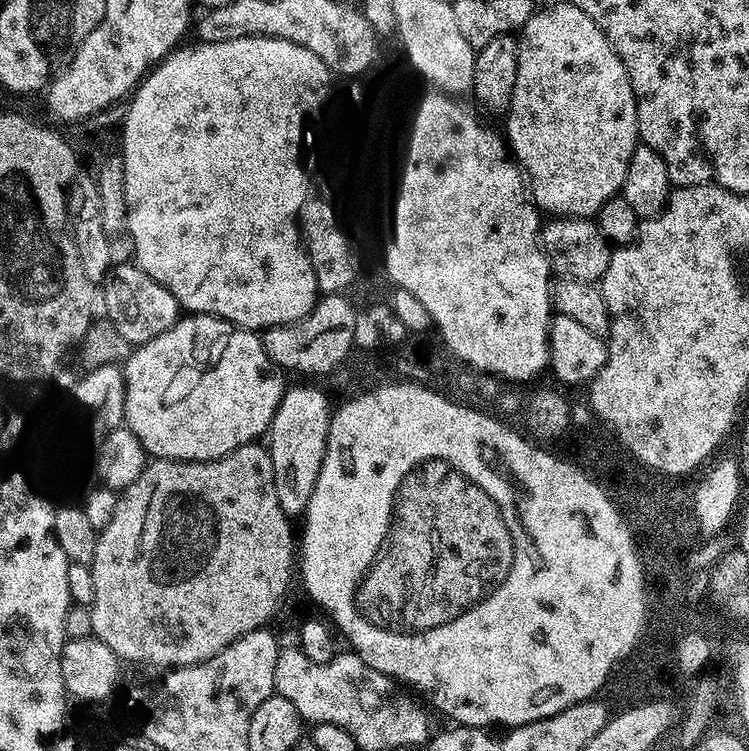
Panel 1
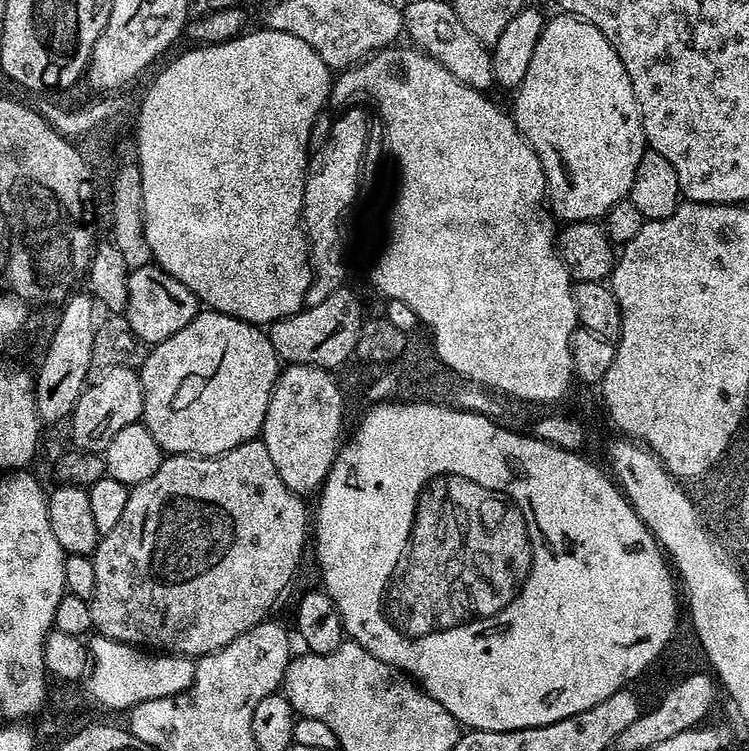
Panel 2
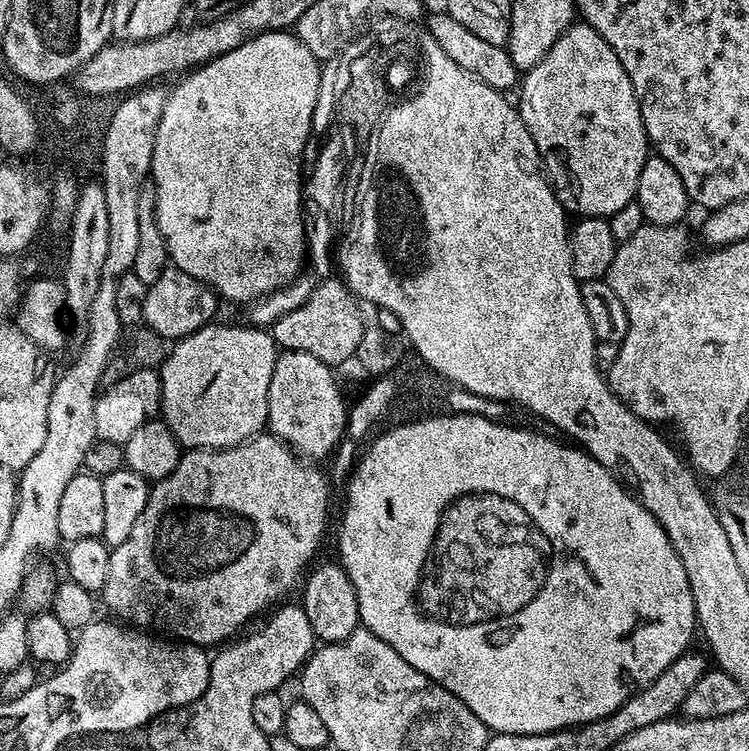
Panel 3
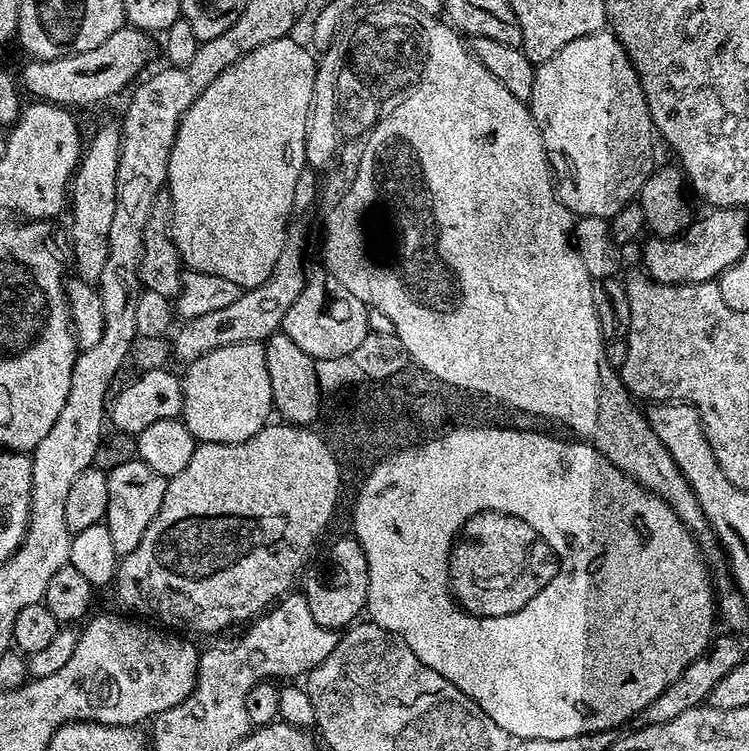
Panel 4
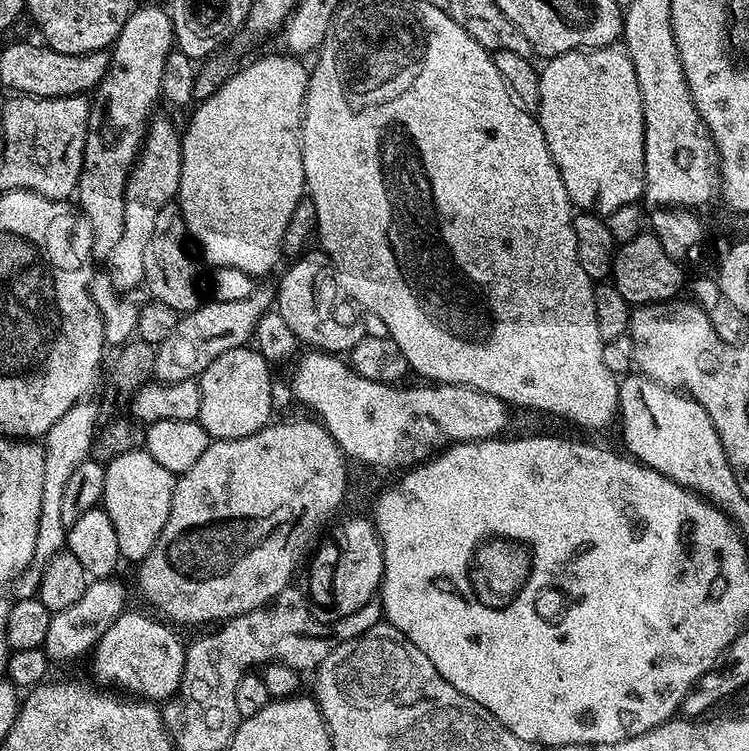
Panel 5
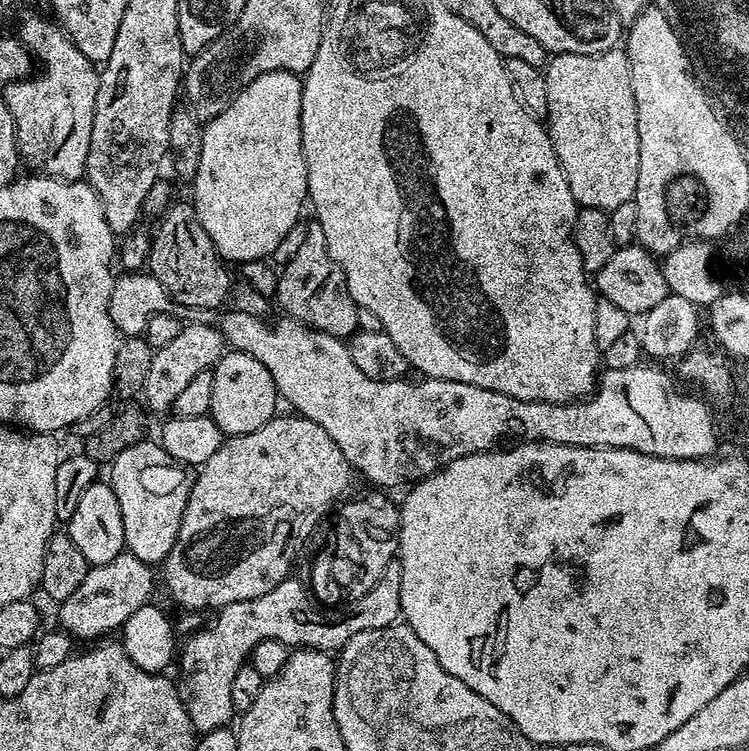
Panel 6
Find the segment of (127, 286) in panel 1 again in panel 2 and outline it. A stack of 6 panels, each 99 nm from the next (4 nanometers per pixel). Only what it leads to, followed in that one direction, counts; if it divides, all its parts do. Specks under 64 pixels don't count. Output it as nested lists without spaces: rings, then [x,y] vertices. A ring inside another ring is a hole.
[[[149,262],[141,268],[133,268],[128,273],[128,301],[123,316],[128,319],[130,330],[144,346],[155,346],[166,338],[178,334],[198,311],[198,301],[189,288],[182,286],[178,278],[166,274],[155,263]]]

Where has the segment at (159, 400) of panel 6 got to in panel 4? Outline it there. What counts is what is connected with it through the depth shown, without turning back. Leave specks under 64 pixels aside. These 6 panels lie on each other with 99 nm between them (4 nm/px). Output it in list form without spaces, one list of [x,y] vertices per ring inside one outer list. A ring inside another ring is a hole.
[[[296,218],[289,221],[282,252],[279,254],[275,270],[270,279],[259,284],[256,288],[247,289],[241,293],[237,302],[226,306],[225,309],[214,310],[213,313],[202,314],[202,318],[185,320],[179,325],[174,344],[174,356],[183,362],[196,360],[215,348],[230,346],[231,344],[246,344],[249,342],[264,342],[275,332],[281,331],[287,310],[294,304],[305,286],[307,276],[304,268],[304,254],[308,244],[308,226]]]

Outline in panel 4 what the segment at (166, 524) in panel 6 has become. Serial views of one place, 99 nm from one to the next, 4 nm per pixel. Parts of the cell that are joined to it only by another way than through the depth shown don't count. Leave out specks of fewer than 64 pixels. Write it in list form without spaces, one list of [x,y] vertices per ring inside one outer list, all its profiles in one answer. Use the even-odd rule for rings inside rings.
[[[139,458],[125,462],[123,466],[114,466],[107,472],[112,485],[110,502],[106,502],[106,514],[103,523],[108,525],[117,557],[123,558],[142,542],[142,534],[146,534],[146,526],[154,522],[154,514],[158,514],[158,506],[162,506],[162,498],[166,494],[168,480],[159,476],[146,462]]]

